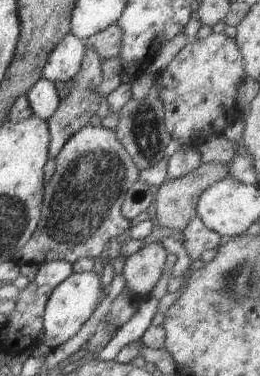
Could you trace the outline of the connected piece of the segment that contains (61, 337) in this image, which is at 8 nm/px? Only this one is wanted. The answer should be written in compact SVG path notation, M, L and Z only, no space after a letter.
M93 271L72 273L66 280L63 280L52 291L46 309L44 310L44 339L43 343L55 349L67 339L77 335L81 326L89 317L96 307L107 295L107 290L101 289L101 279Z

